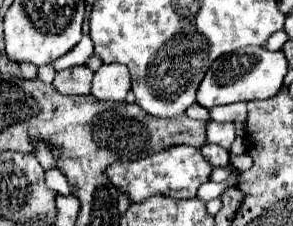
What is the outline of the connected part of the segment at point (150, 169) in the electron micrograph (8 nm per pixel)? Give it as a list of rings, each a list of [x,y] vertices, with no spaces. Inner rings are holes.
[[[170,146],[162,152],[156,152],[140,160],[115,162],[108,168],[108,176],[116,188],[126,190],[132,202],[140,202],[154,194],[166,194],[172,198],[194,198],[196,190],[208,180],[212,166],[200,154],[200,148],[194,146]]]

